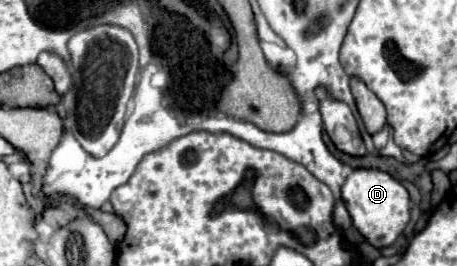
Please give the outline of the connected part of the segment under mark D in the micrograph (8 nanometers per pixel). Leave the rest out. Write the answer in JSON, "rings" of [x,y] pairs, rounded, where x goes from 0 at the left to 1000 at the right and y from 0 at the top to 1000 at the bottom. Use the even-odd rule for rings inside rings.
{"rings":[[[775,639],[753,699],[748,699],[748,752],[761,782],[761,805],[779,850],[779,865],[818,925],[818,932],[849,932],[858,925],[871,887],[884,872],[897,827],[897,737],[893,714],[862,677],[849,647],[836,639]]]}

